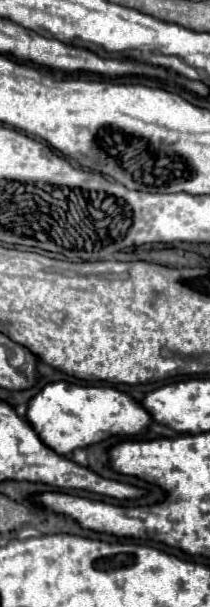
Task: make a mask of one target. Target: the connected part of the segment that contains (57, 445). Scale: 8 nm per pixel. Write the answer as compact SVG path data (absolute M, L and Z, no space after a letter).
M64 380L46 384L34 398L30 398L26 420L38 432L42 442L62 456L110 436L144 434L152 422L150 414L140 406L140 402L132 400L124 392L118 392L110 386L78 386Z

